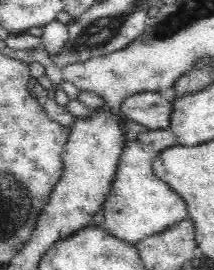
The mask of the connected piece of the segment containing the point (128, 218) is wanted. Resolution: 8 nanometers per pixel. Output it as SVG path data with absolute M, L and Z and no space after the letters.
M131 119L124 121L125 144L118 158L117 170L108 197L103 202L104 220L101 228L111 237L129 245L136 245L145 238L167 230L169 226L188 217L188 210L182 198L170 189L152 169L153 159L162 150L177 145L177 139L170 129L149 130Z

